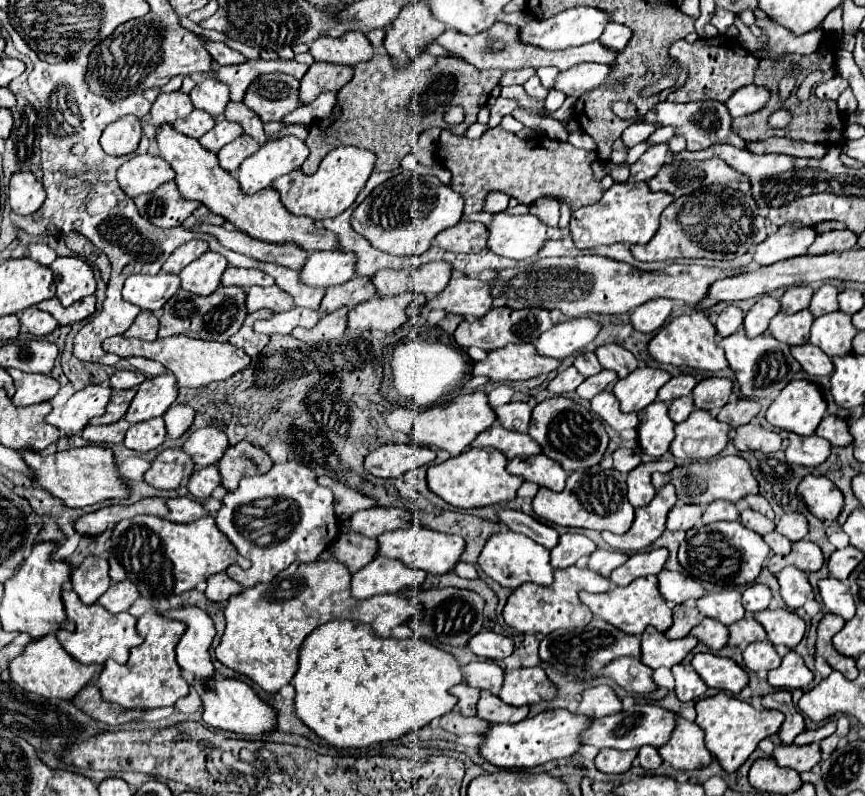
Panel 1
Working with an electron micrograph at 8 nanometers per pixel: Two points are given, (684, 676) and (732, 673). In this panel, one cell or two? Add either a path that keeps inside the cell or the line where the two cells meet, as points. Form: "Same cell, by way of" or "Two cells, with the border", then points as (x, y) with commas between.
Two cells, with the border (691, 666), (695, 669), (695, 672), (697, 672), (697, 674), (701, 676), (703, 682), (707, 684), (708, 688)

